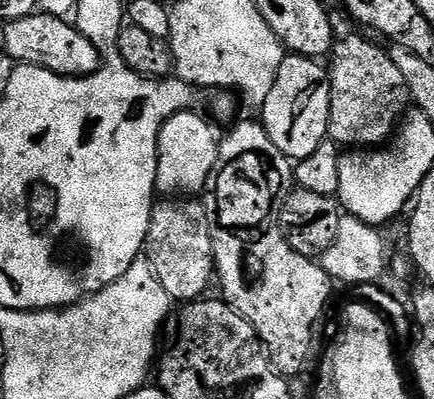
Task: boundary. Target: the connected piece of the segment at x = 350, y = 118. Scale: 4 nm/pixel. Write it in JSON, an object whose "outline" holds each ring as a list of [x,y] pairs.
{"outline":[[[346,36],[337,41],[328,60],[330,78],[330,127],[329,139],[339,146],[351,144],[354,148],[366,148],[381,145],[395,135],[404,113],[411,107],[408,82],[396,66],[396,62],[384,47],[377,48],[370,40],[362,36]]]}

